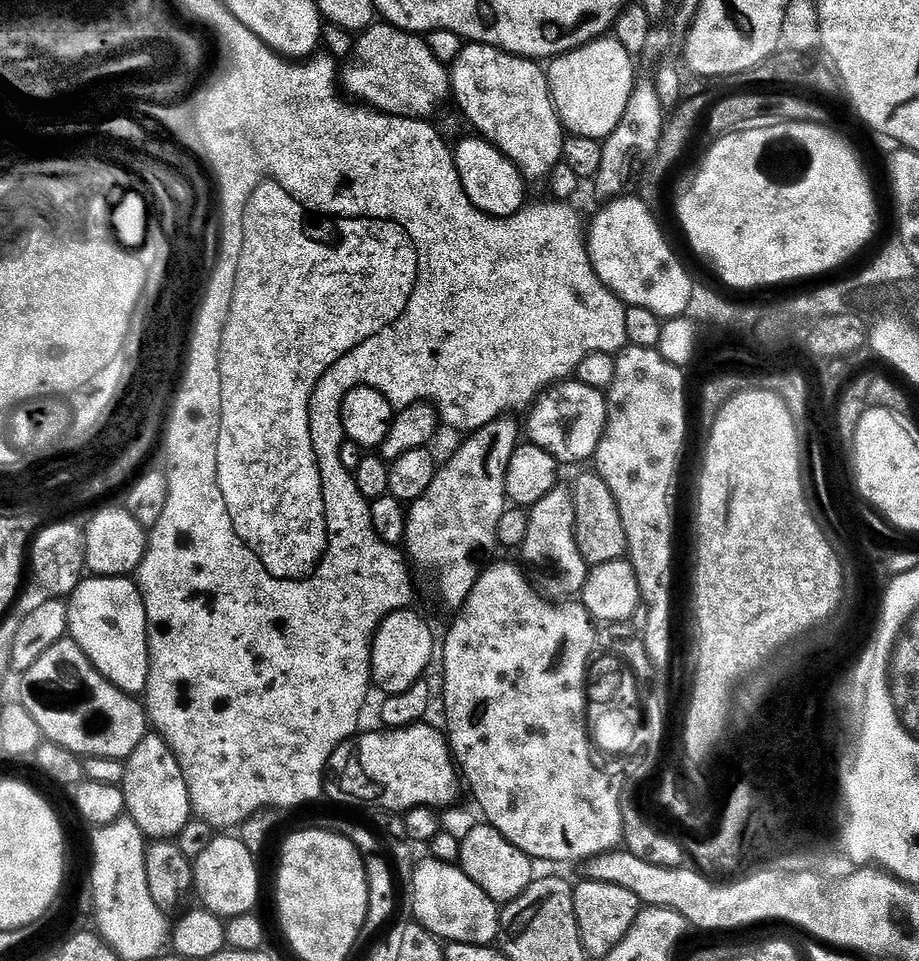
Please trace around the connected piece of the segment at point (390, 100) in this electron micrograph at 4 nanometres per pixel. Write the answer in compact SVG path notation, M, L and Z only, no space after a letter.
M376 22L359 40L360 45L348 69L342 72L342 84L349 97L367 102L377 112L386 112L390 116L409 116L412 120L432 118L443 106L444 99L449 99L449 69L440 64L434 54L430 54L427 39L404 32L390 23Z

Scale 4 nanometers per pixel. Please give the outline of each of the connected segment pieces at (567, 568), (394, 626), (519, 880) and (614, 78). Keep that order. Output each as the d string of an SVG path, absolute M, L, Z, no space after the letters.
M557 486L533 505L528 512L528 533L522 545L522 553L532 564L540 568L553 568L564 579L568 588L583 589L588 580L590 566L582 558L576 541L576 515L571 487Z
M411 607L403 608L400 612L395 612L394 614L390 614L385 620L382 621L379 628L376 630L376 635L372 638L372 683L378 689L381 688L381 693L384 696L393 696L394 694L402 694L402 690L410 690L410 686L414 686L418 683L418 681L425 679L426 673L424 671L427 670L428 667L432 664L432 655L437 655L438 652L438 640L435 640L432 637L432 628L427 624L426 621L423 620L422 617L419 616L418 613L412 612L413 609Z
M479 822L468 833L463 833L460 842L459 867L476 883L486 890L490 899L497 902L507 902L518 899L532 885L534 861L518 846L514 846L498 829L487 822Z
M615 38L592 40L547 65L548 89L560 115L560 123L573 136L585 136L601 142L622 122L626 106L638 79L634 58Z

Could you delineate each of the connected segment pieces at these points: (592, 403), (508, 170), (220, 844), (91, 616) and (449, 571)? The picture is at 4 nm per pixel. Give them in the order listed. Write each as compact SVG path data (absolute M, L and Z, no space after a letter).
M575 378L557 382L535 397L536 405L528 416L526 436L531 443L548 451L561 465L591 461L596 454L596 443L608 423L608 401L598 388L581 384Z
M483 138L475 139L464 140L454 148L456 169L460 175L462 186L470 198L470 202L478 211L485 212L488 216L501 218L512 216L525 207L524 184L526 185L526 177L512 159L504 155L495 144L490 144Z
M232 834L217 835L194 862L194 892L198 900L200 896L199 903L221 918L241 916L253 911L260 900L260 872L256 869L256 862L257 857L240 838L235 835L232 837Z
M97 576L84 580L72 592L68 606L68 632L76 645L88 656L88 660L116 688L129 694L144 694L148 690L148 619L144 596L139 583L128 576Z
M505 414L471 433L457 451L437 467L434 482L430 482L430 490L426 490L426 494L422 494L417 500L411 501L407 509L408 521L404 535L407 555L413 561L421 560L424 564L433 564L436 567L436 572L440 575L440 592L452 610L463 608L464 603L468 601L468 595L474 590L482 571L482 564L476 561L476 555L486 551L488 544L497 543L498 522L510 504L507 494L507 470L511 456L515 454L522 440L521 425L519 428L510 417L511 415Z

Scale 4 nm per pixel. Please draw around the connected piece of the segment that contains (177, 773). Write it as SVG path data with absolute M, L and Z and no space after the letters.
M158 734L146 735L142 742L138 742L126 761L122 787L127 815L143 830L145 837L153 841L168 842L179 837L182 829L193 819L192 799L180 763L176 761L172 747Z

